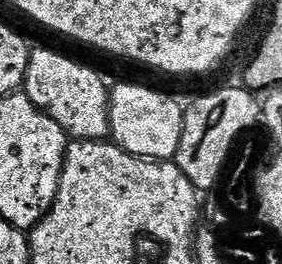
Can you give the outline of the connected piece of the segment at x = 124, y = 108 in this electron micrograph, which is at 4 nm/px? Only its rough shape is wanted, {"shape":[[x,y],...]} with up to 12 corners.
{"shape":[[114,85],[111,136],[144,160],[174,161],[185,119],[173,97]]}

